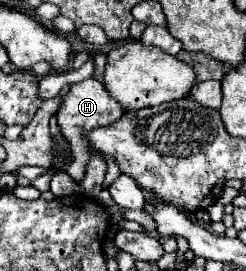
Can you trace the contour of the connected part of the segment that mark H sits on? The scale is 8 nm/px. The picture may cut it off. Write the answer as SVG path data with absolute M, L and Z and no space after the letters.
M88 78L78 84L72 84L70 92L62 100L56 120L60 126L60 134L66 138L66 142L70 144L70 150L74 154L74 164L68 164L68 174L72 176L74 182L80 182L84 178L84 168L88 166L88 156L92 156L92 152L94 152L92 144L88 144L88 138L82 138L82 134L90 132L94 128L100 128L100 126L108 126L108 124L116 122L122 114L124 114L122 106L106 92L104 84L98 82L96 78Z

